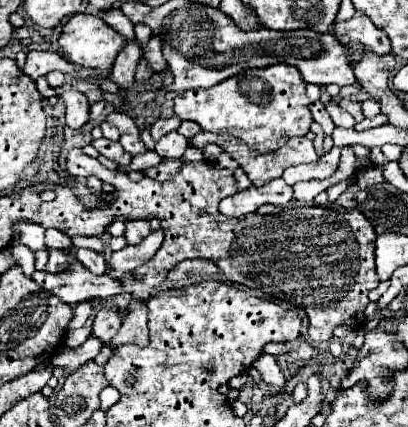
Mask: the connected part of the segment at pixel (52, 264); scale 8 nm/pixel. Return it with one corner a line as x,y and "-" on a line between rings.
48,249
50,257
48,257
48,265
46,271
60,271
68,267
68,259
64,257
64,253
60,249

